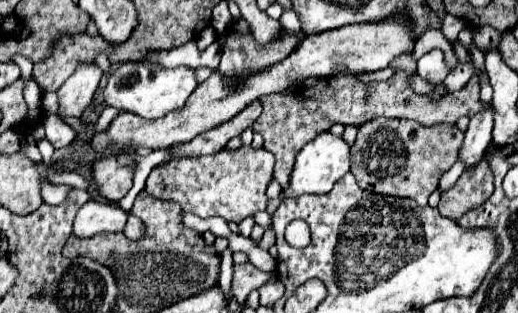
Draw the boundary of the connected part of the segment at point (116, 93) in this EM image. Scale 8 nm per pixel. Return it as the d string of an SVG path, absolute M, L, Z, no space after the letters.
M122 63L108 77L108 85L104 89L104 103L108 107L140 115L144 119L158 119L174 109L180 109L190 97L190 93L196 89L196 85L198 83L194 79L194 71L186 67L166 69L152 63Z

